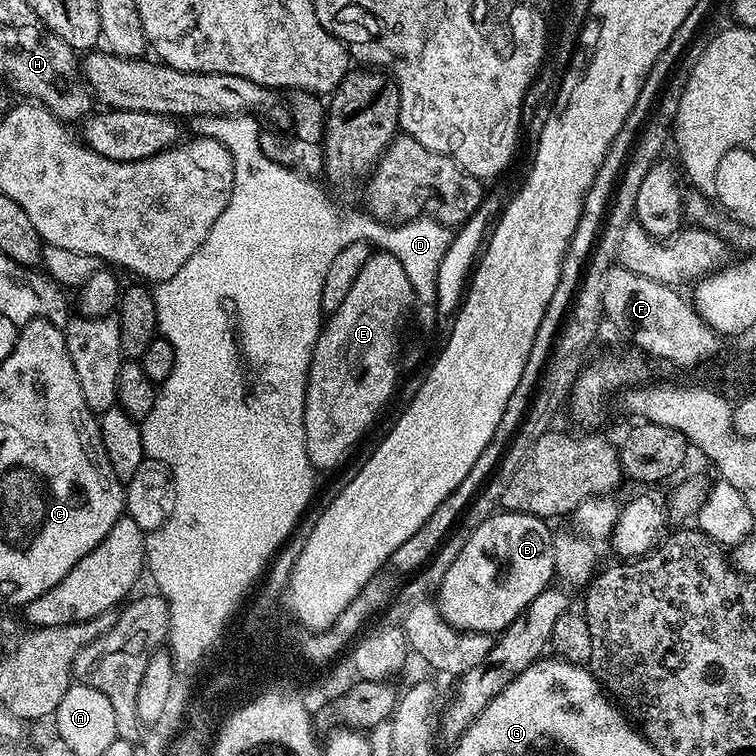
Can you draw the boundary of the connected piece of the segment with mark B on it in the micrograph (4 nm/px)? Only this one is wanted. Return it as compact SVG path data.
M493 512L482 526L472 528L467 533L464 545L451 563L445 577L434 592L434 603L442 618L462 632L486 632L499 634L523 614L542 594L542 590L553 583L556 575L554 554L552 553L553 529L548 529L549 521L528 512Z

